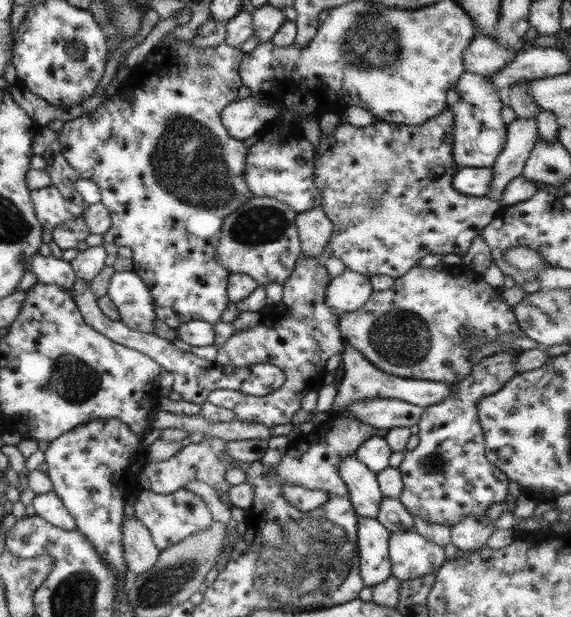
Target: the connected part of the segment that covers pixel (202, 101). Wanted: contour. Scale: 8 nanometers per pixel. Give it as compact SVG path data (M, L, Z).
M170 38L163 46L154 47L145 59L130 69L130 74L117 87L114 95L104 99L95 109L82 112L70 121L63 122L57 132L57 142L60 153L67 164L74 169L79 179L94 182L99 189L100 204L104 205L111 217L111 224L103 234L103 243L122 245L132 252L131 270L144 282L152 299L152 311L155 319L164 322L168 327L176 329L177 324L188 320L200 320L213 324L219 321L222 311L226 309L229 299L227 296L227 279L229 271L215 260L221 225L224 218L242 204L248 202L253 195L245 182L245 163L249 148L241 140L234 139L227 134L221 124L220 112L225 105L242 96L241 79L238 77L238 65L241 63L243 52L240 48L229 46L222 42L216 47L196 47L191 40Z

